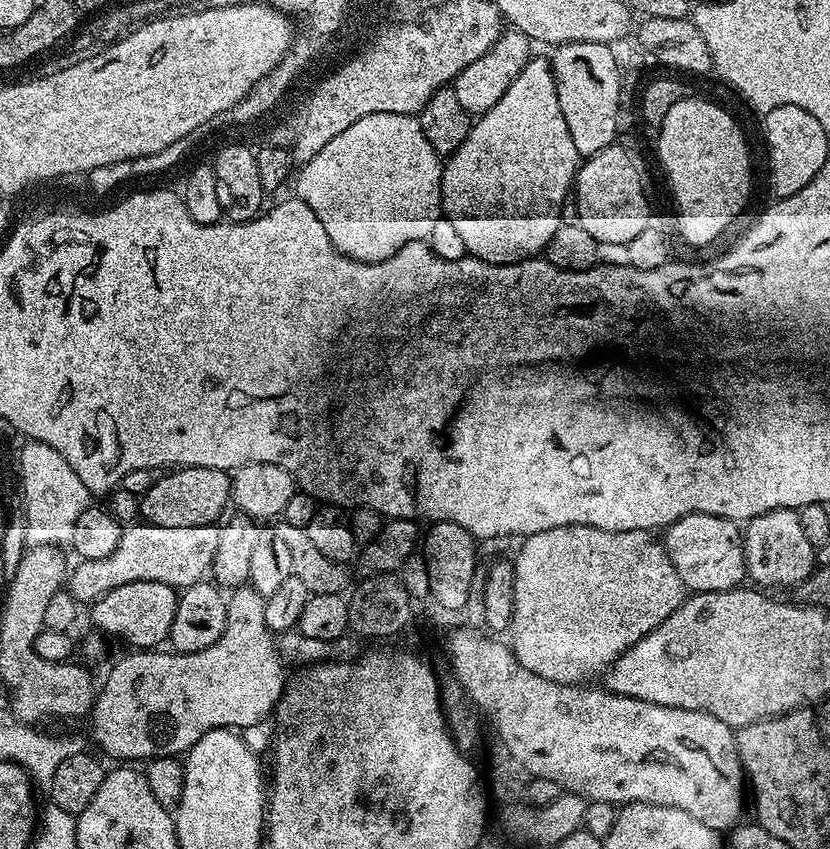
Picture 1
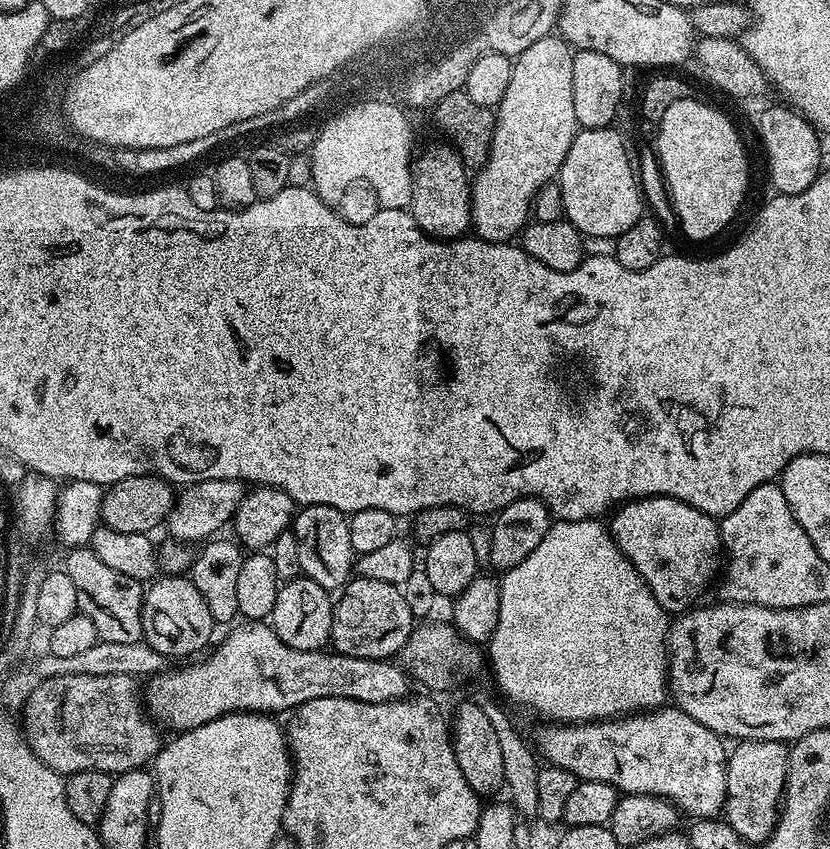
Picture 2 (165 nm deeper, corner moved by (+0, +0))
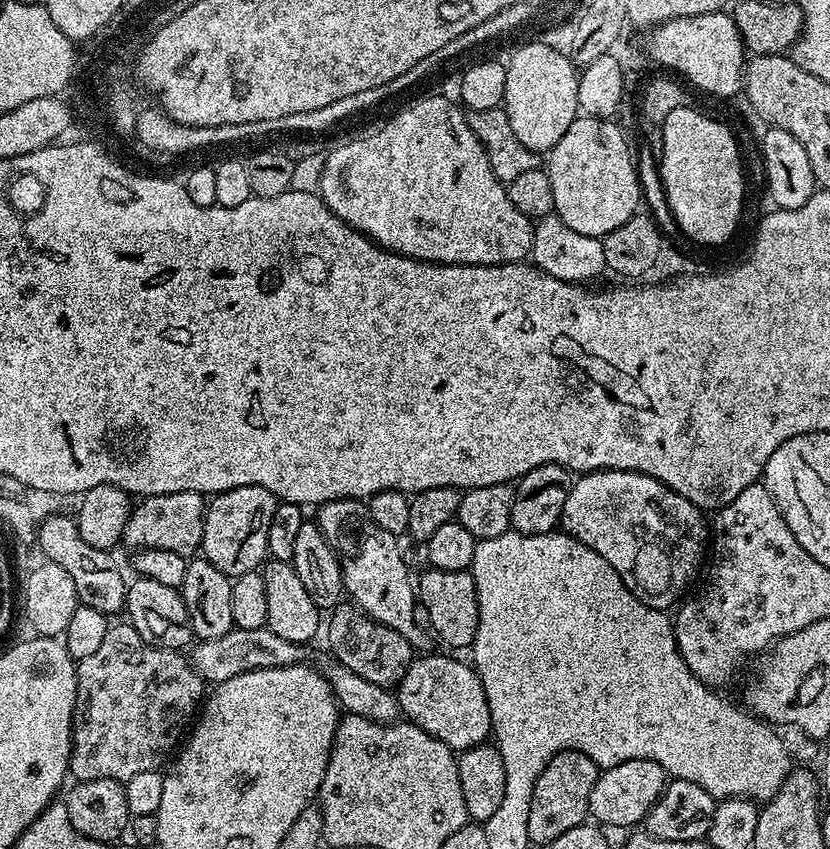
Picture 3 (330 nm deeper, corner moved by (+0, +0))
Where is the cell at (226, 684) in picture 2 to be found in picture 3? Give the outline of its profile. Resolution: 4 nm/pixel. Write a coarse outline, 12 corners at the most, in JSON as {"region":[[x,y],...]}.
{"region":[[420,654],[400,711],[453,750],[492,736],[471,663]]}

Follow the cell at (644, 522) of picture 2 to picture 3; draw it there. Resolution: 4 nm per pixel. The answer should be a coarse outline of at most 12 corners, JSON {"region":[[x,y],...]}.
{"region":[[641,472],[581,475],[559,527],[661,610],[710,524]]}

